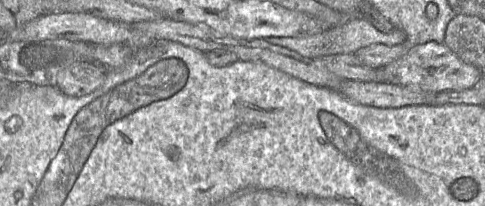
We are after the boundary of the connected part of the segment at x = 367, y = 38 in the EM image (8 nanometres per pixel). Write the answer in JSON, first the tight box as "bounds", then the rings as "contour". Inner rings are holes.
{"bounds":[265,16,406,58],"contour":[[[359,16],[345,17],[345,21],[341,25],[310,36],[265,38],[266,41],[273,45],[278,45],[293,50],[307,58],[321,58],[326,55],[339,53],[354,54],[358,49],[372,44],[397,45],[404,42],[405,39],[406,34],[402,30],[394,28],[389,33],[382,33],[369,21]]]}

